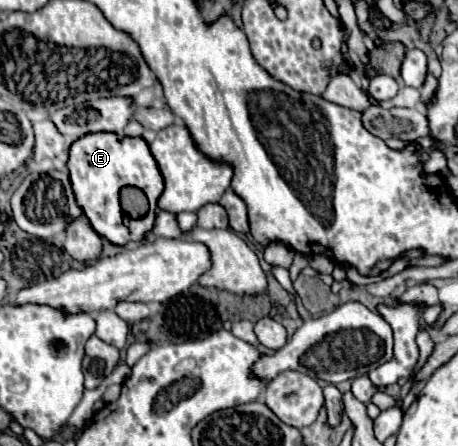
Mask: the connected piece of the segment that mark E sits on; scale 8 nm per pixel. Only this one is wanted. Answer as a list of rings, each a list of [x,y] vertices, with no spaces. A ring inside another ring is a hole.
[[[112,132],[88,134],[70,146],[68,170],[70,170],[70,182],[74,188],[78,206],[84,210],[84,216],[102,238],[106,238],[108,242],[116,246],[124,246],[126,242],[144,240],[150,234],[154,226],[154,218],[156,218],[154,214],[156,202],[162,194],[164,182],[156,166],[156,160],[152,158],[148,150],[148,142],[144,138],[128,138],[128,136],[118,136]],[[126,186],[140,188],[148,196],[150,210],[152,210],[148,216],[140,220],[130,220],[122,212],[120,190]]]

